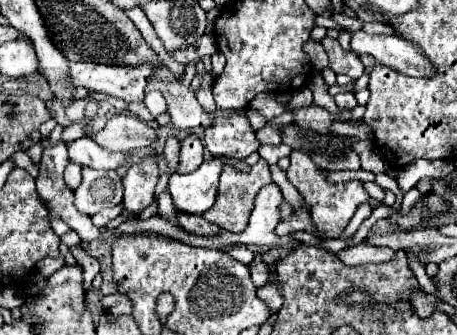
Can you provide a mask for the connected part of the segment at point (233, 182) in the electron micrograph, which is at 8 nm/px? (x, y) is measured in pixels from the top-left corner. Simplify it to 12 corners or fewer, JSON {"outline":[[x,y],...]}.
{"outline":[[260,159],[250,173],[226,167],[222,187],[202,217],[242,233],[270,169]]}

